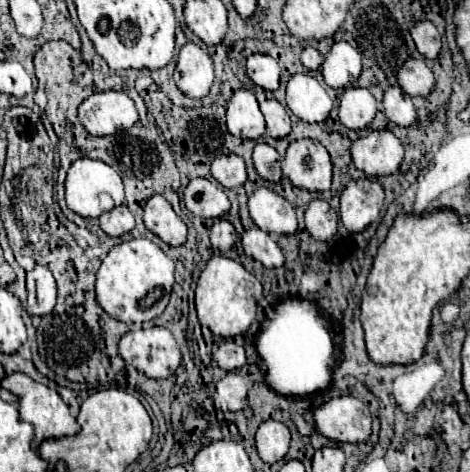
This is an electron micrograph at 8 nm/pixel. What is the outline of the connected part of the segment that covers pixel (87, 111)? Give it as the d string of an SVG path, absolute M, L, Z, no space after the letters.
M122 91L90 95L78 107L78 117L84 129L96 137L126 131L138 121L134 101Z

